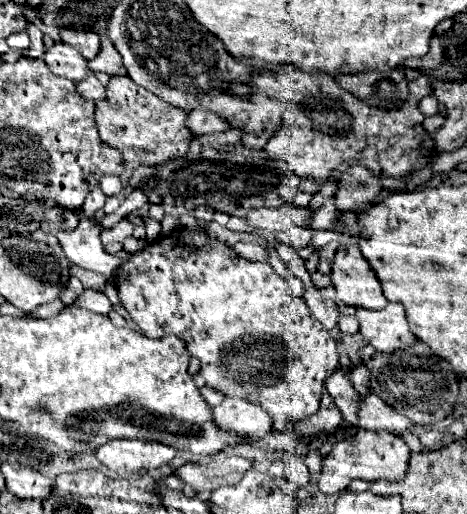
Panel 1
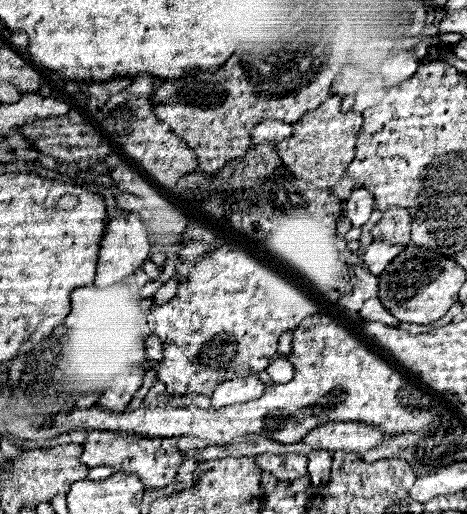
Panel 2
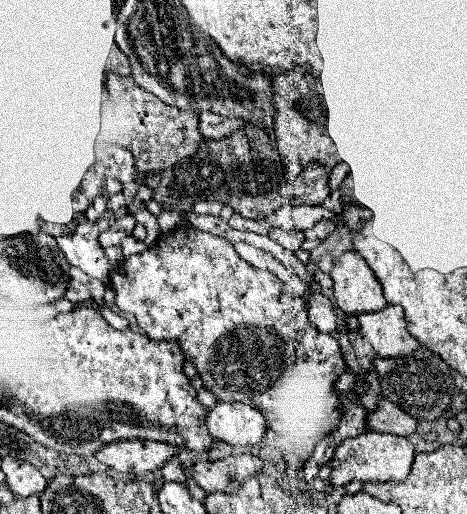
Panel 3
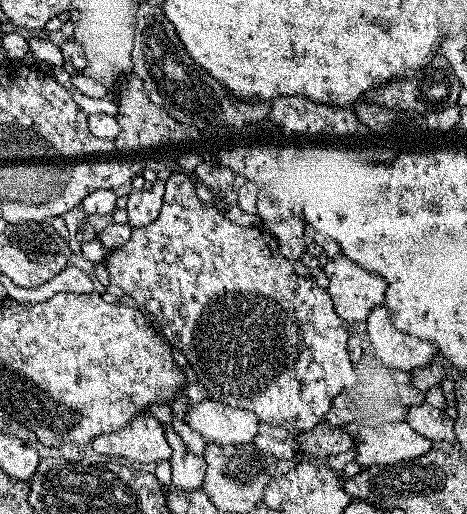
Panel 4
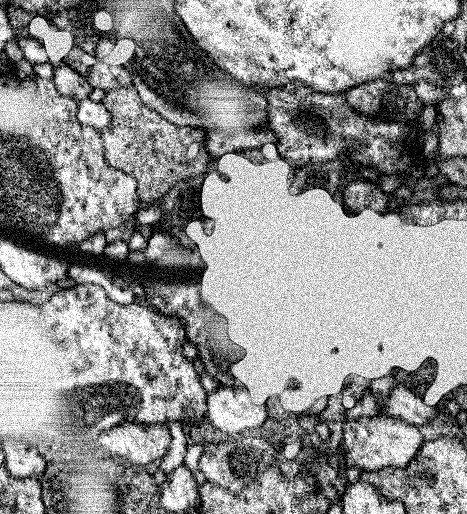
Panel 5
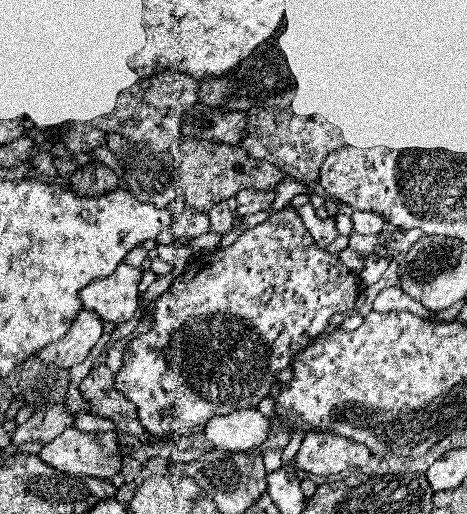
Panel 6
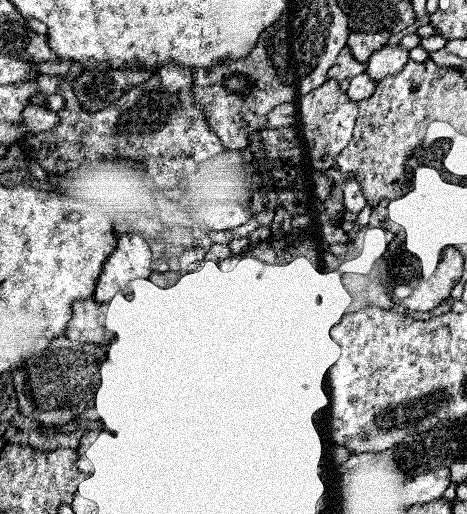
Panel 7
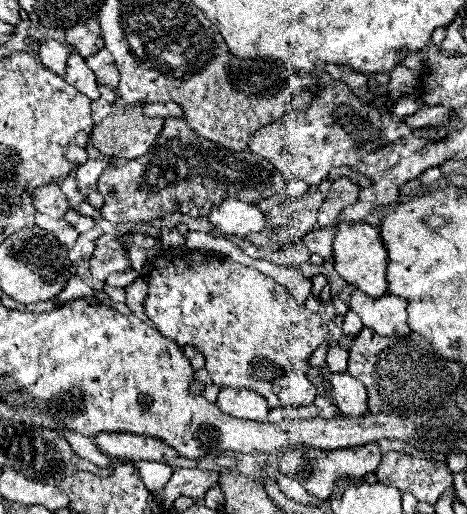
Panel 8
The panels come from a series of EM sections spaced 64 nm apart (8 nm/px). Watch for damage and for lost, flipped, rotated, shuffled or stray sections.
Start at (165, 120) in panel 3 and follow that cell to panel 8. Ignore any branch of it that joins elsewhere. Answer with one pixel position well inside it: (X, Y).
(120, 130)

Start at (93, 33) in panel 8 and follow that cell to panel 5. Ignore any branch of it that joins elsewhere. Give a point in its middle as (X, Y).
(73, 57)

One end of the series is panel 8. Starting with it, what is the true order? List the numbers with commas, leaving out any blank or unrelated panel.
8, 2, 7, 1, 3, 5, 6, 4

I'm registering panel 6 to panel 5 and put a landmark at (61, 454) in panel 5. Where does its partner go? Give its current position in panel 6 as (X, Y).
(408, 468)

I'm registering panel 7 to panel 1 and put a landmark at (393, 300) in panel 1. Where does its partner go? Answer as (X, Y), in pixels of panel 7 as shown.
(84, 298)

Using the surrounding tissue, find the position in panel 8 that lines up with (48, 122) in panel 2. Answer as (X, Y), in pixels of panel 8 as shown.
(429, 134)

